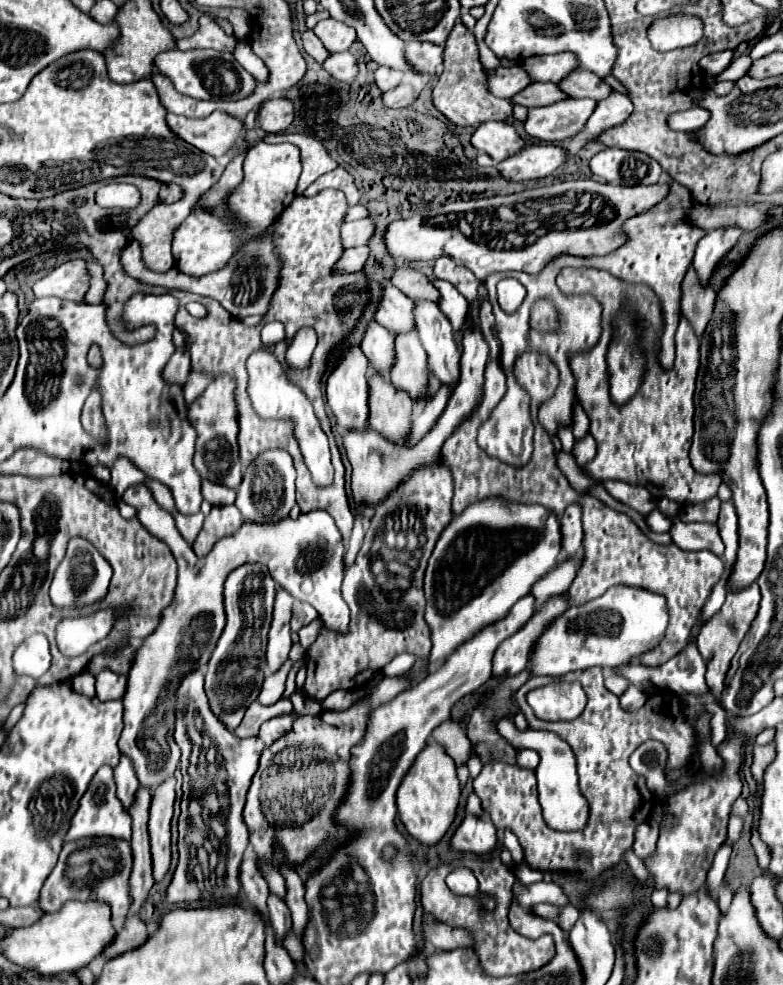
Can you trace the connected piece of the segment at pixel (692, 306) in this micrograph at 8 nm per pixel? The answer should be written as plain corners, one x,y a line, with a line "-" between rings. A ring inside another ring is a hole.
693,265
687,269
685,279
681,281
681,315
685,315
695,333
701,337
701,331
707,327
709,315
713,313
713,299
715,291
707,285
703,285
693,269

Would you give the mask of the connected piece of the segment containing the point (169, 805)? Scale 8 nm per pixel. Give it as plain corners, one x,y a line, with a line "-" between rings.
169,777
153,791
153,801
149,807
149,837
151,837
155,881
163,879
171,863
173,801
175,801
175,777

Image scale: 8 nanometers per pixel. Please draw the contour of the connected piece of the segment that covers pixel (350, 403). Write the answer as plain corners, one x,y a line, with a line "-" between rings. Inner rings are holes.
347,347
341,357
337,359
333,371
327,377
327,403
337,419
339,429
365,429
367,425
367,367
369,361
365,359
361,347

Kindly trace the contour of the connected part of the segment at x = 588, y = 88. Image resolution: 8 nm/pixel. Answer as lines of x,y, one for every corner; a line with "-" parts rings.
575,67
565,79
561,79
559,89
569,97
589,97
595,101
605,99
611,93
611,87
603,79
581,67

